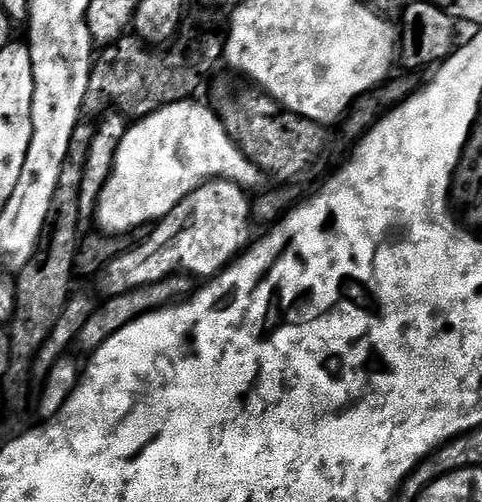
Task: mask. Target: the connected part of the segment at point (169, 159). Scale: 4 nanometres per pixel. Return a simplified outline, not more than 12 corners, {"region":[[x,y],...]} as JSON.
{"region":[[192,99],[126,127],[102,233],[152,225],[208,180],[260,186]]}

